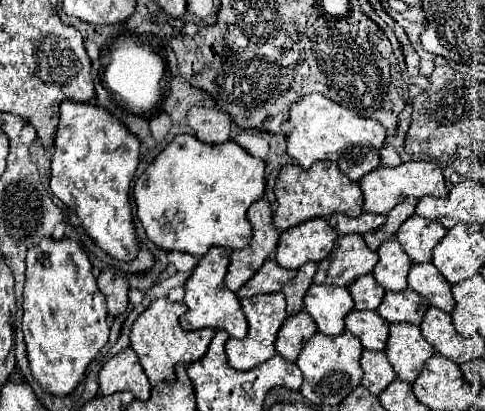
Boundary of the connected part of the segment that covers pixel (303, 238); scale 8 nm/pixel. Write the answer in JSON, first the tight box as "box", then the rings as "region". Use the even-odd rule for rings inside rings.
{"box":[276,219,336,269],"region":[[[310,219],[280,235],[276,261],[286,269],[300,269],[308,261],[318,263],[330,255],[336,237],[326,219]]]}

